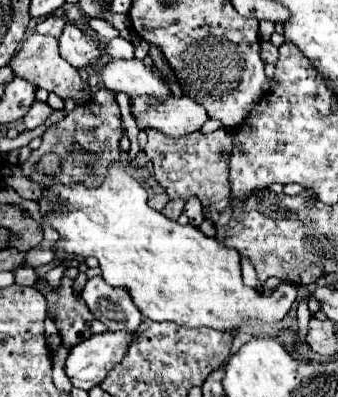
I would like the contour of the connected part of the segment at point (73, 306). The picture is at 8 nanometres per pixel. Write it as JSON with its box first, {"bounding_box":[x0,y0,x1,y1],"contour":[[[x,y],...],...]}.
{"bounding_box":[35,267,107,349],"contour":[[[67,267],[61,279],[61,287],[53,289],[43,283],[35,283],[35,287],[45,295],[47,299],[47,311],[53,315],[55,325],[59,329],[59,335],[63,339],[63,345],[67,349],[75,347],[77,343],[89,339],[95,333],[107,331],[101,321],[97,321],[87,305],[81,299],[75,299],[73,295],[73,279],[77,277],[75,267]]]}

